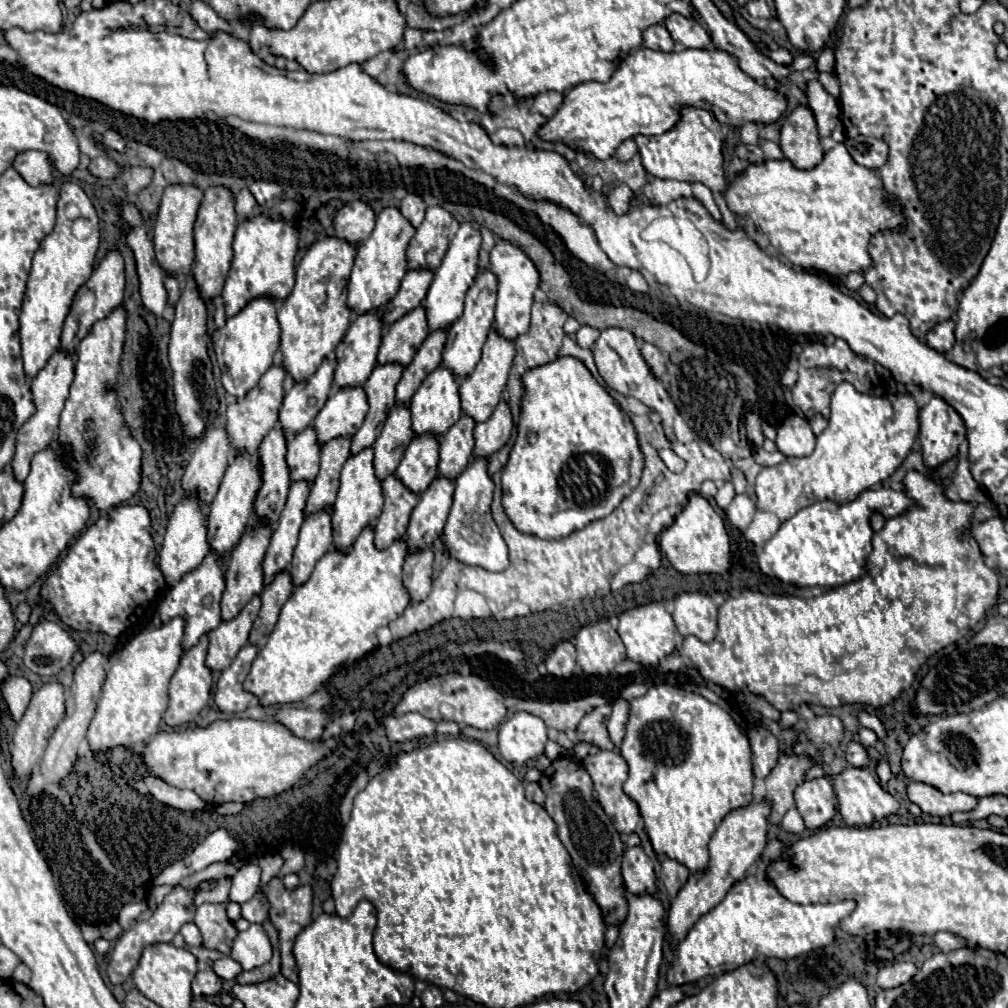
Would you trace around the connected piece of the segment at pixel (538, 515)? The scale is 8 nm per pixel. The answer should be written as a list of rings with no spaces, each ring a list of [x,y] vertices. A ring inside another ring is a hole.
[[[560,356],[522,376],[524,400],[518,420],[518,438],[502,470],[502,508],[510,522],[524,534],[558,540],[594,520],[608,516],[640,482],[644,454],[628,414],[594,380],[590,370],[572,356]]]

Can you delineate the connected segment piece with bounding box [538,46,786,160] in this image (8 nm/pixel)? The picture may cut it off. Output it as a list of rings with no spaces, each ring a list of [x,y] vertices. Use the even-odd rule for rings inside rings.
[[[646,46],[630,52],[620,64],[608,82],[584,82],[574,86],[564,94],[562,106],[538,128],[538,136],[546,142],[562,142],[572,150],[592,154],[598,160],[608,160],[614,150],[628,138],[636,134],[652,136],[668,132],[680,118],[682,106],[694,106],[702,110],[710,110],[720,124],[730,124],[734,128],[744,126],[746,122],[770,124],[776,122],[784,110],[786,100],[782,94],[768,86],[758,86],[754,78],[744,74],[734,56],[722,50],[682,50],[682,52],[660,52],[650,50]]]

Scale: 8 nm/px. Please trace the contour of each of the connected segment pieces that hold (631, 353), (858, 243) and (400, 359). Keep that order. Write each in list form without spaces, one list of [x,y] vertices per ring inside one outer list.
[[[606,328],[600,332],[596,344],[592,346],[594,352],[594,360],[598,366],[600,376],[606,380],[606,384],[614,390],[618,390],[624,396],[634,396],[636,400],[644,402],[650,410],[654,410],[660,418],[662,418],[662,426],[664,426],[664,434],[668,436],[668,440],[674,440],[674,414],[676,408],[668,396],[668,392],[662,388],[662,384],[656,380],[656,376],[650,372],[648,364],[644,362],[638,346],[636,346],[636,338],[632,332],[622,330],[622,328]]]
[[[836,144],[832,150],[824,152],[822,162],[810,170],[796,168],[788,158],[748,164],[730,180],[724,198],[734,214],[750,216],[756,230],[764,232],[770,244],[778,248],[780,254],[792,264],[800,264],[804,270],[818,270],[830,276],[864,272],[872,264],[872,258],[868,256],[868,238],[882,228],[896,230],[904,224],[900,208],[884,192],[876,170],[856,164],[844,144]]]
[[[416,308],[396,320],[386,334],[382,336],[382,344],[378,350],[378,364],[400,364],[408,366],[428,336],[428,326],[426,326],[426,314],[424,308]]]

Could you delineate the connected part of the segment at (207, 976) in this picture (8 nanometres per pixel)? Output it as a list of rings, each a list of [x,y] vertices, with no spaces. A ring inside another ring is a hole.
[[[214,970],[198,972],[192,980],[192,992],[194,992],[194,998],[218,996],[222,992],[222,978]]]

